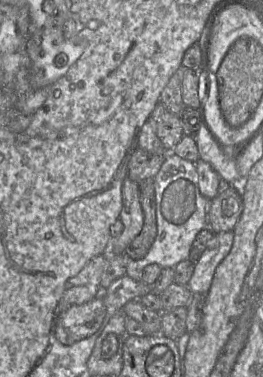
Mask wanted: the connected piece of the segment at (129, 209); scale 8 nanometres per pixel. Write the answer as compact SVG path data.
M127 177L122 187L123 206L120 220L124 229L118 238L113 238L110 254L124 254L127 246L141 232L144 223L144 213L140 202L139 184Z

